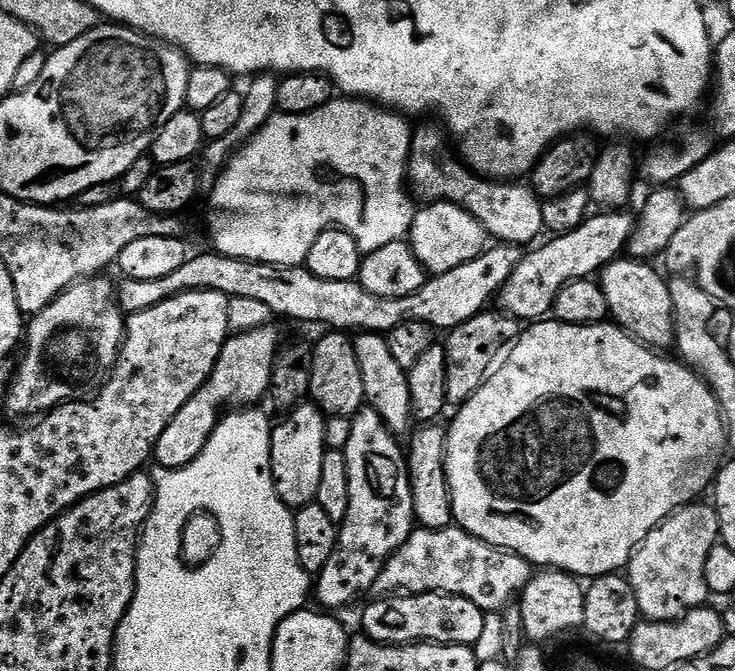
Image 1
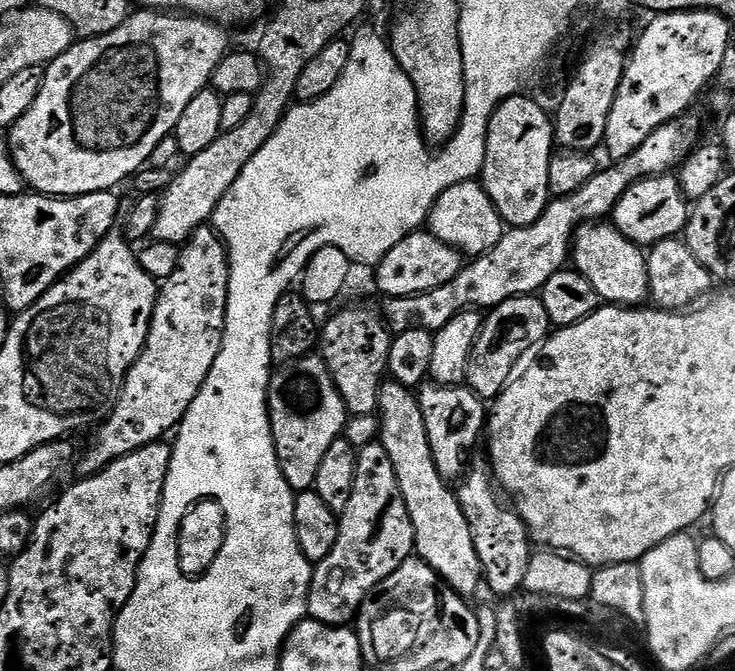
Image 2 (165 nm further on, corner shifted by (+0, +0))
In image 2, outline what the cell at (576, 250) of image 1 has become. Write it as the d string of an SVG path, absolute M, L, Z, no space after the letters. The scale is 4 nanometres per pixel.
M675 175L648 176L634 182L624 191L622 198L614 206L611 223L630 242L641 246L651 246L679 237L688 225L690 201L680 189L679 179Z

